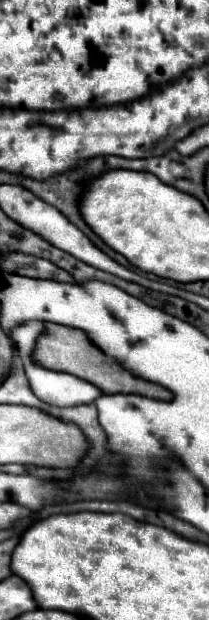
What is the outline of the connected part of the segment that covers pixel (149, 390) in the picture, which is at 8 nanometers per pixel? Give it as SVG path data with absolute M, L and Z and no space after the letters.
M46 322L44 324L44 332L38 336L36 340L36 346L34 346L34 352L32 352L32 360L42 368L48 368L48 370L58 370L58 372L68 372L76 378L82 378L90 384L94 384L96 388L100 388L104 394L118 394L118 392L130 392L130 394L142 394L142 396L148 396L148 398L156 398L156 400L170 400L172 394L158 386L158 384L150 384L150 382L144 382L136 376L128 376L128 372L120 366L114 364L114 360L106 358L98 348L94 348L86 334L76 330L76 328L66 328L66 326L58 326L58 324L50 324Z

